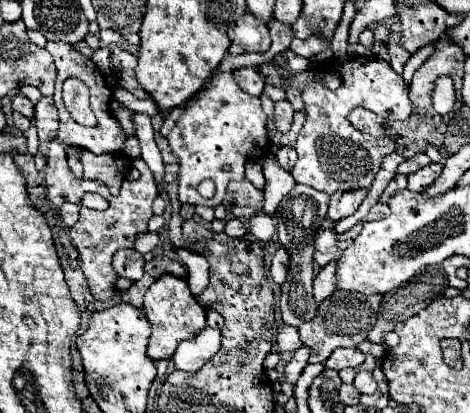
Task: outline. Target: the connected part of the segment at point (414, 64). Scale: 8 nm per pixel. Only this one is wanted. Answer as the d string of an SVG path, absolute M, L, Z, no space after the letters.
M432 42L430 46L426 46L426 48L420 48L420 50L416 50L412 56L410 56L410 60L406 62L406 66L404 66L404 72L402 72L402 78L404 78L404 82L406 84L410 84L410 80L412 80L412 74L422 66L422 62L430 56L430 54L434 54L434 46L436 46L436 42Z

